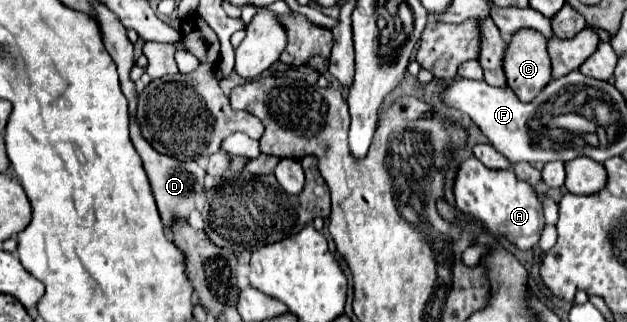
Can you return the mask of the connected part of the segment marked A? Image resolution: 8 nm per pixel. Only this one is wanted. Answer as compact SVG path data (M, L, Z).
M466 158L458 166L452 190L456 206L462 212L482 220L494 236L508 238L520 250L530 250L538 244L540 234L546 226L542 202L538 200L536 190L530 184L520 182L512 170L490 170L482 162L478 162L478 158Z

